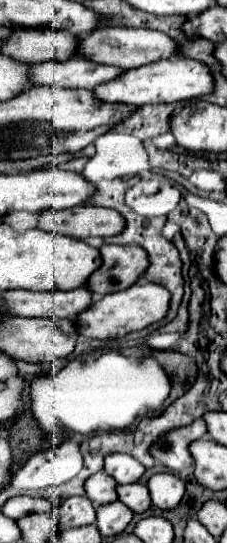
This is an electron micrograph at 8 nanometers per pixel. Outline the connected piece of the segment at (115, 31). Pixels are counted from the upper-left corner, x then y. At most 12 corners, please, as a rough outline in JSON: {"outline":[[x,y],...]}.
{"outline":[[105,27],[79,41],[95,63],[137,69],[179,53],[153,29]]}

